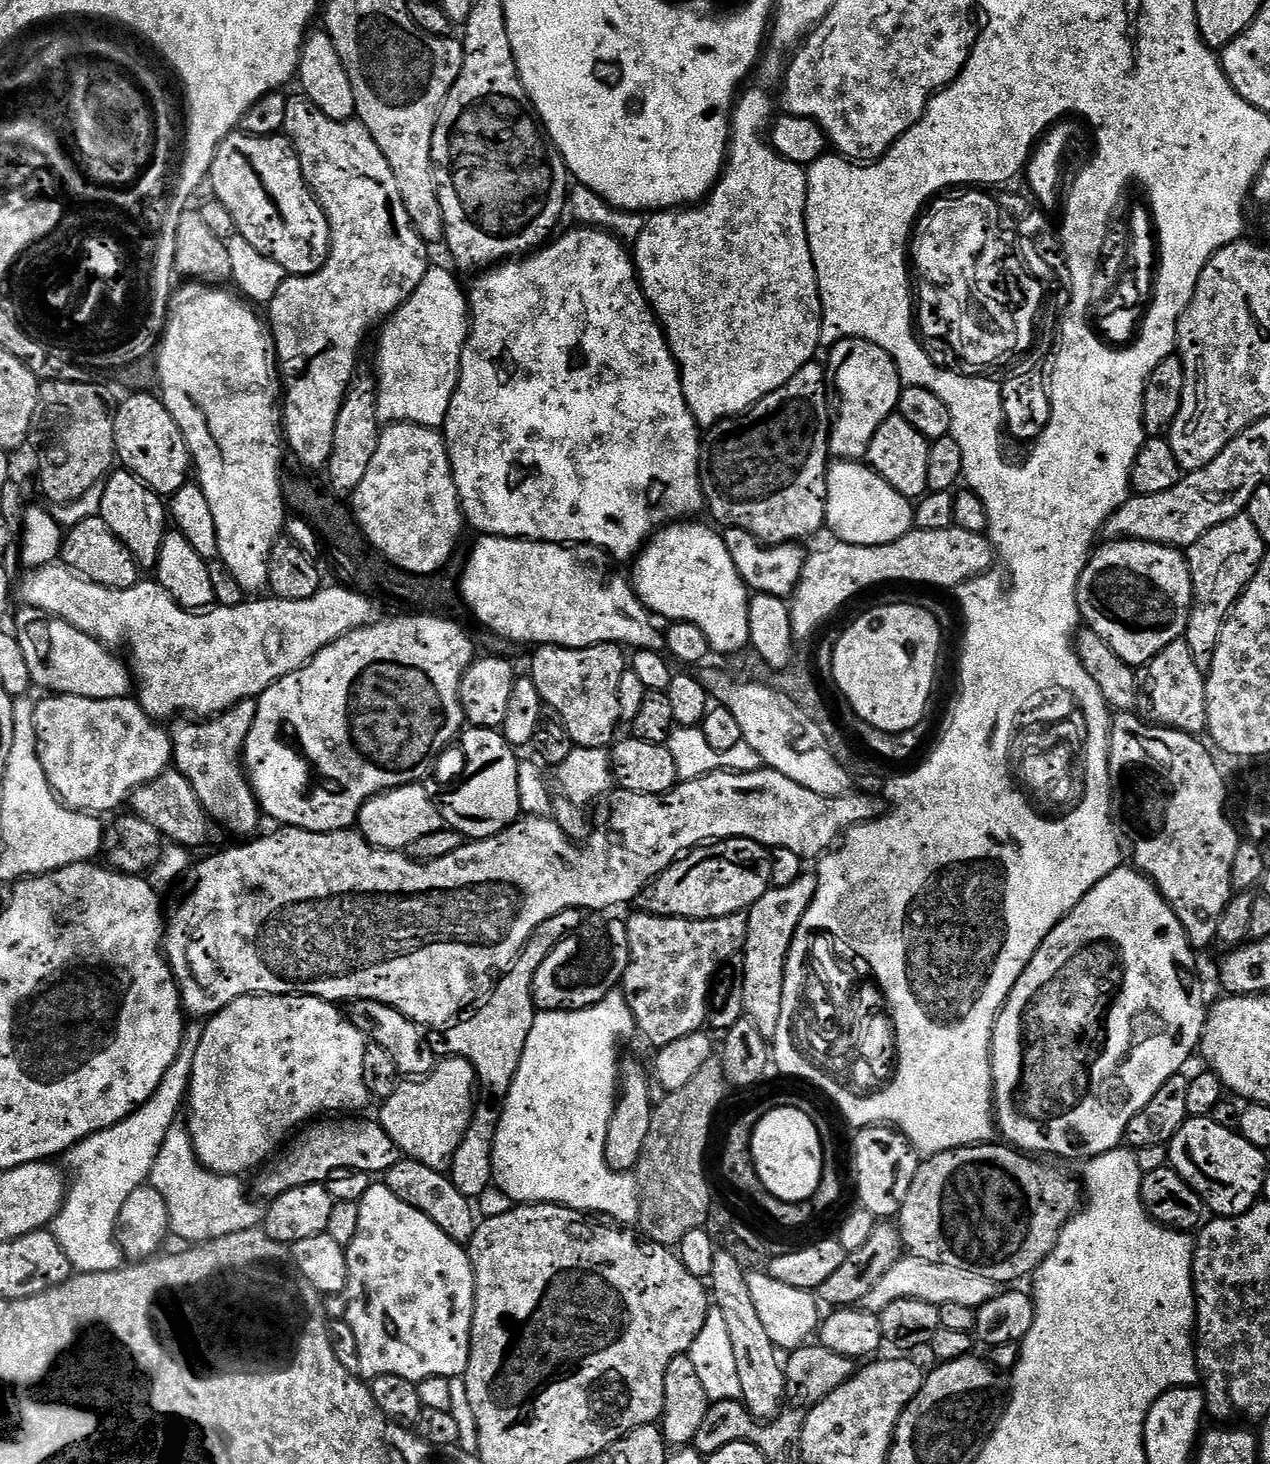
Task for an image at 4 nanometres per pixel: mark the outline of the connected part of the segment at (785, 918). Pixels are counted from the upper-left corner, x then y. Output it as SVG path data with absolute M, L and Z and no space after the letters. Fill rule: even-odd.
M815 875L799 876L790 886L769 887L762 898L747 913L746 942L742 949L744 957L743 1008L745 1015L754 1022L762 1036L771 1040L776 1036L778 1020L782 1012L782 990L785 989L785 962L798 922L810 906L816 893Z

